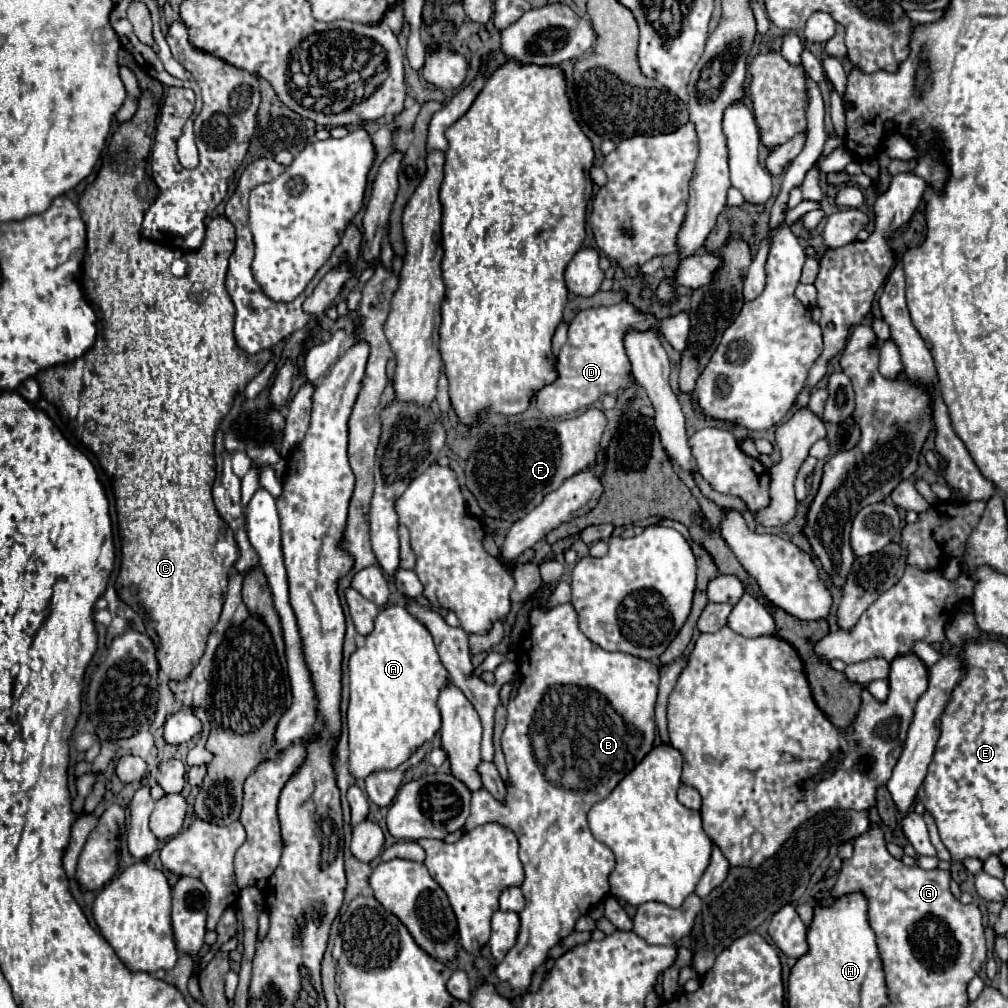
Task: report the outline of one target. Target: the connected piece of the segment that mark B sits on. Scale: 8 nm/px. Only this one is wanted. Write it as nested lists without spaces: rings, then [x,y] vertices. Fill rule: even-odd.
[[[571,603],[555,605],[551,609],[547,609],[547,607],[531,609],[529,611],[529,627],[531,627],[529,637],[523,641],[523,645],[519,649],[519,657],[517,657],[517,665],[519,665],[519,671],[521,671],[523,679],[521,679],[521,685],[517,689],[515,699],[511,699],[509,705],[507,705],[507,711],[509,711],[507,727],[505,727],[503,737],[501,737],[501,747],[503,747],[503,753],[505,753],[505,759],[507,759],[507,769],[509,769],[509,779],[511,779],[511,785],[507,785],[507,799],[505,799],[505,803],[497,803],[489,793],[485,793],[487,797],[481,797],[481,791],[475,791],[473,797],[471,797],[471,815],[469,815],[467,823],[465,823],[465,829],[471,831],[473,827],[483,825],[487,821],[497,821],[497,823],[503,823],[505,827],[509,827],[519,839],[519,859],[521,859],[523,869],[525,869],[525,881],[521,885],[521,891],[523,891],[523,895],[527,899],[527,905],[519,913],[521,929],[519,929],[515,947],[505,955],[505,959],[501,963],[497,963],[491,969],[491,973],[485,979],[487,983],[491,983],[495,987],[495,991],[501,997],[507,997],[507,999],[515,999],[515,997],[521,997],[523,993],[527,993],[527,989],[531,985],[531,979],[533,979],[533,973],[547,959],[549,949],[553,945],[557,945],[561,939],[565,939],[575,929],[577,919],[581,915],[587,915],[609,893],[609,875],[615,869],[615,857],[613,857],[609,847],[605,847],[603,843],[599,843],[591,835],[589,825],[587,825],[587,811],[595,803],[603,801],[615,789],[615,785],[651,751],[653,741],[655,741],[655,721],[653,719],[655,719],[655,699],[657,699],[657,685],[659,685],[659,667],[655,663],[645,661],[645,659],[637,659],[637,657],[633,657],[629,653],[611,653],[611,651],[605,651],[605,649],[597,647],[593,641],[589,641],[579,631],[577,613],[575,613]],[[573,771],[577,773],[577,777],[569,777],[569,773],[573,773]]]

